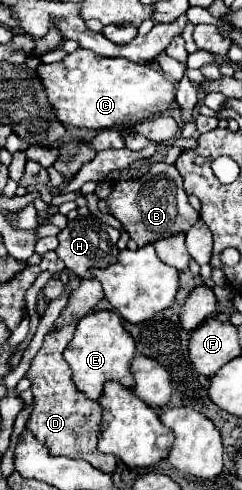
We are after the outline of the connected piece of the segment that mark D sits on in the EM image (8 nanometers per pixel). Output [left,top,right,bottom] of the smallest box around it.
[25,318,117,474]

